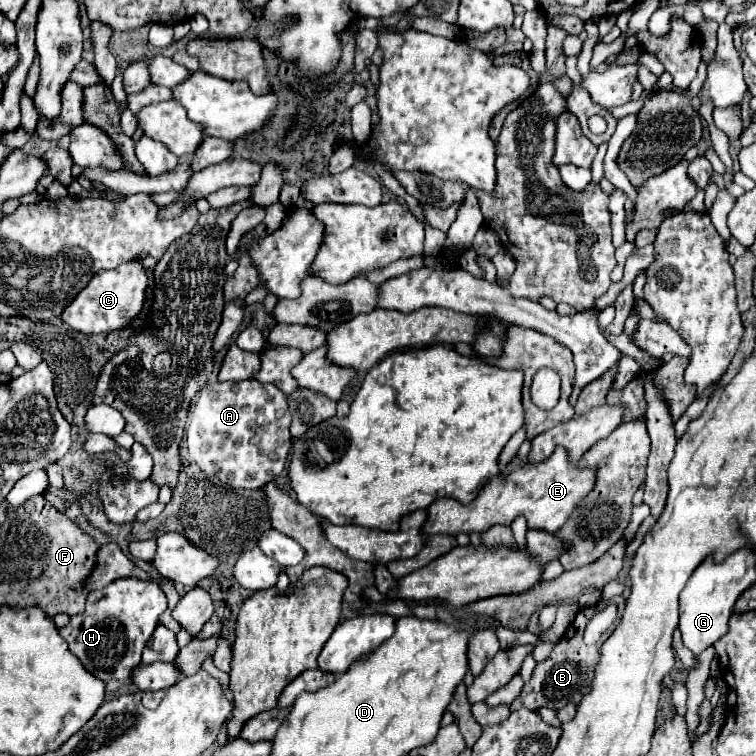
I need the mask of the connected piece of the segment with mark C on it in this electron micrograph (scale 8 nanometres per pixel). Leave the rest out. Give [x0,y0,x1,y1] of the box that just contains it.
[63,261,147,335]

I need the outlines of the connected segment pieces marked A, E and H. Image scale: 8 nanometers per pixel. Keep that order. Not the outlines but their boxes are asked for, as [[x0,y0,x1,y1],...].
[[187,379,291,489],[423,447,595,535],[59,577,167,681]]

